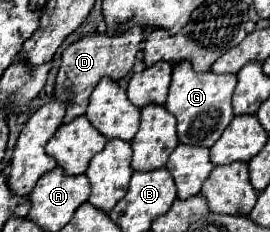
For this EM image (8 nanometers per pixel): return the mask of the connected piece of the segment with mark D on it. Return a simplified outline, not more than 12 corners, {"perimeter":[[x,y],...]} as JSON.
{"perimeter":[[135,26],[121,36],[73,42],[61,60],[55,98],[63,124],[87,110],[103,76],[125,78],[143,40]]}

